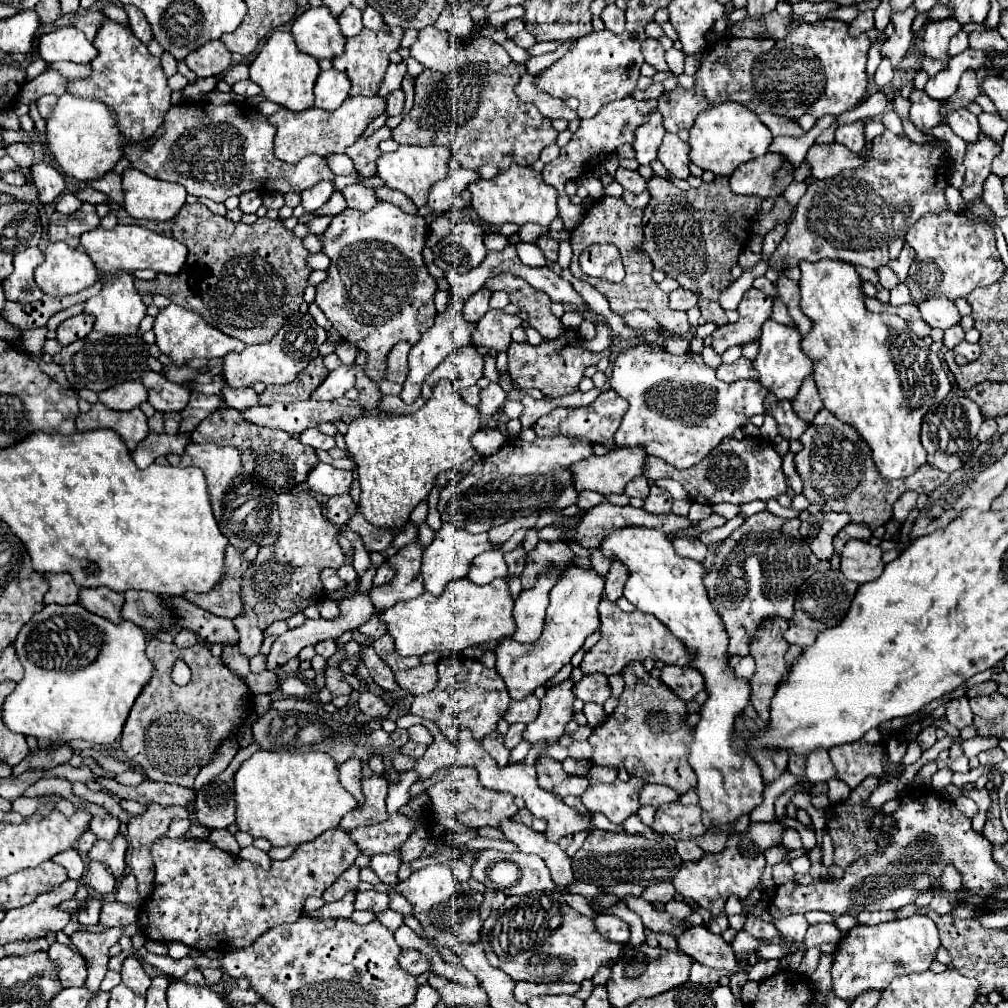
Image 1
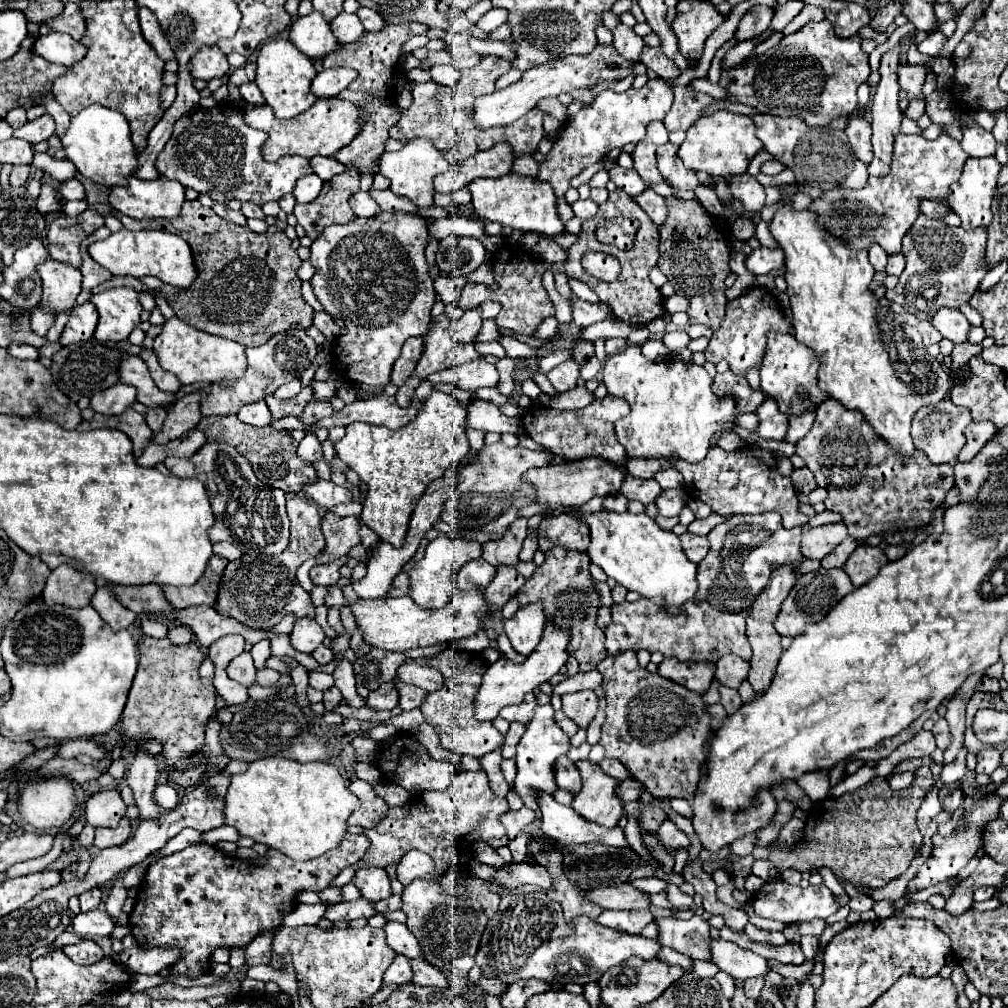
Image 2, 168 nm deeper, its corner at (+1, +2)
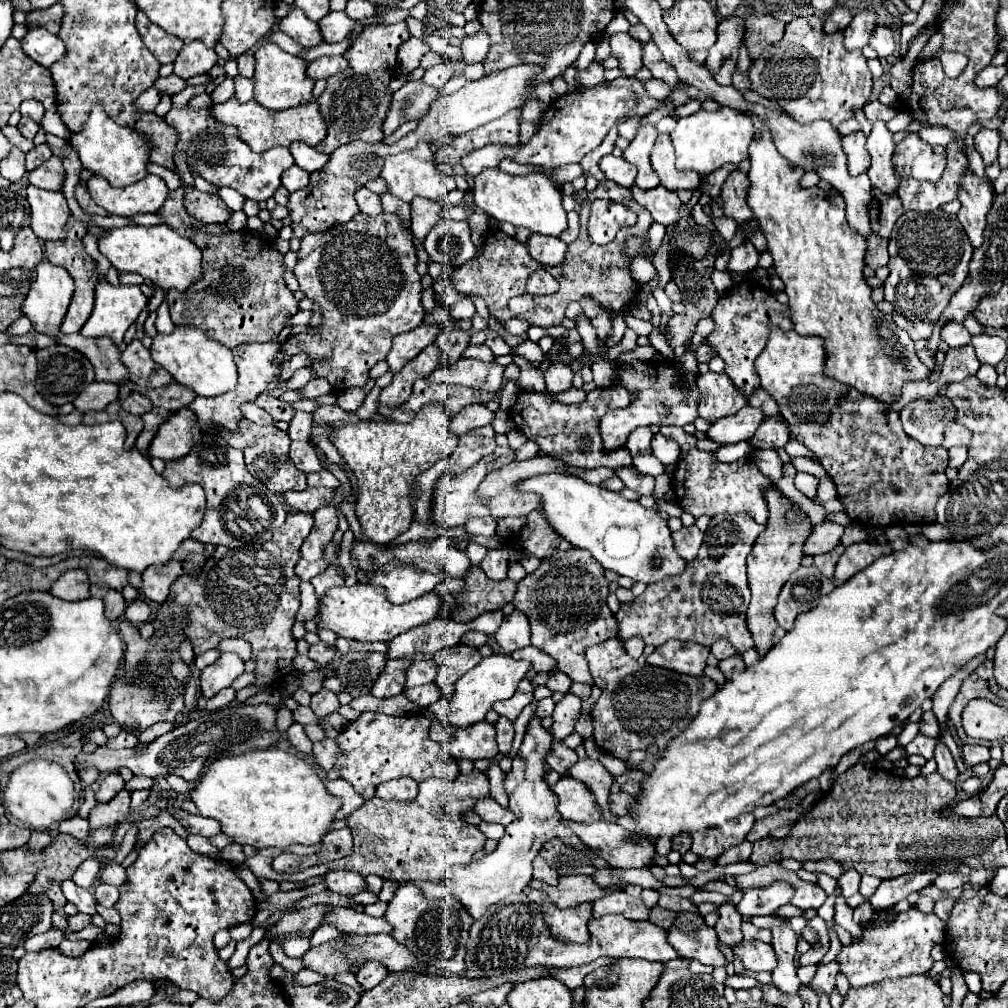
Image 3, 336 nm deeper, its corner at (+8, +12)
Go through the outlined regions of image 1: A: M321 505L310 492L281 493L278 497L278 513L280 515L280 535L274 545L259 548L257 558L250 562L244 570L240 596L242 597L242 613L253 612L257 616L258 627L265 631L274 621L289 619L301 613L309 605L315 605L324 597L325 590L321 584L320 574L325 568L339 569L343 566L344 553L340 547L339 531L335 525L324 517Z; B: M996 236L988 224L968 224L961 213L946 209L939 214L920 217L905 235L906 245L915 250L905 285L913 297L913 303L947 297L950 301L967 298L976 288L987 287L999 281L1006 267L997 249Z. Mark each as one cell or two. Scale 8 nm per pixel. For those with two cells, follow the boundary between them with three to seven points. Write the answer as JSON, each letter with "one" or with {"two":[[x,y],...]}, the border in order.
{"A":"one","B":"one"}

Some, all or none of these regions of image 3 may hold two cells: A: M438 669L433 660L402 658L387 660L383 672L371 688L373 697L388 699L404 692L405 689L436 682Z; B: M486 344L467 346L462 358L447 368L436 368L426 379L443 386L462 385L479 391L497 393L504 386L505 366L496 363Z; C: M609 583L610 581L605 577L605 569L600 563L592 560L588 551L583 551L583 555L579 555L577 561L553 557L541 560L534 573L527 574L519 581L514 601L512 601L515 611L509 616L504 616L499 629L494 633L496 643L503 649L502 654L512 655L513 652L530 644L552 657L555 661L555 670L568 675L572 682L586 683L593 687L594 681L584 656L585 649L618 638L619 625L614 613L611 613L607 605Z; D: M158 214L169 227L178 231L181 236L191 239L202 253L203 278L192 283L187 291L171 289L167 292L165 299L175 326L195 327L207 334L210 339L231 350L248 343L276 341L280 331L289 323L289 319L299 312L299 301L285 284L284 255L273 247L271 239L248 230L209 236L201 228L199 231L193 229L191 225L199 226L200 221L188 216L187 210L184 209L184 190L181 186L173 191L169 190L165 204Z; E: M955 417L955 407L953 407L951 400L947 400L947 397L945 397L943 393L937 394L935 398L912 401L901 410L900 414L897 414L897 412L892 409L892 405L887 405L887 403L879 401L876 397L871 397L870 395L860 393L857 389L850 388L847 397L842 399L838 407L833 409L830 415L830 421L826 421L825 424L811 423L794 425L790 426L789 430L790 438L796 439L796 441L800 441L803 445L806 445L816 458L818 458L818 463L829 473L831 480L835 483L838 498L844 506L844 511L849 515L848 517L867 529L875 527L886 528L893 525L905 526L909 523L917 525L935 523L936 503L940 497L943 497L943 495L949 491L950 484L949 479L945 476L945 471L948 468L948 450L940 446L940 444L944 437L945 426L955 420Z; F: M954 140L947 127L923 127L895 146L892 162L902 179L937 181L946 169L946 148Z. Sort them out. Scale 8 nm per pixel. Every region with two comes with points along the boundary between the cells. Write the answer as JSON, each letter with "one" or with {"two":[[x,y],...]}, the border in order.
{"A":{"two":[[413,661],[405,672],[405,688]]},"B":{"two":[[462,358],[475,357],[480,360],[493,361]]},"C":{"two":[[515,609],[527,617],[530,643]]},"D":"one","E":{"two":[[900,414],[899,420],[902,429],[908,436],[925,445],[939,446]]},"F":{"two":[[917,133],[926,142],[946,147]]}}

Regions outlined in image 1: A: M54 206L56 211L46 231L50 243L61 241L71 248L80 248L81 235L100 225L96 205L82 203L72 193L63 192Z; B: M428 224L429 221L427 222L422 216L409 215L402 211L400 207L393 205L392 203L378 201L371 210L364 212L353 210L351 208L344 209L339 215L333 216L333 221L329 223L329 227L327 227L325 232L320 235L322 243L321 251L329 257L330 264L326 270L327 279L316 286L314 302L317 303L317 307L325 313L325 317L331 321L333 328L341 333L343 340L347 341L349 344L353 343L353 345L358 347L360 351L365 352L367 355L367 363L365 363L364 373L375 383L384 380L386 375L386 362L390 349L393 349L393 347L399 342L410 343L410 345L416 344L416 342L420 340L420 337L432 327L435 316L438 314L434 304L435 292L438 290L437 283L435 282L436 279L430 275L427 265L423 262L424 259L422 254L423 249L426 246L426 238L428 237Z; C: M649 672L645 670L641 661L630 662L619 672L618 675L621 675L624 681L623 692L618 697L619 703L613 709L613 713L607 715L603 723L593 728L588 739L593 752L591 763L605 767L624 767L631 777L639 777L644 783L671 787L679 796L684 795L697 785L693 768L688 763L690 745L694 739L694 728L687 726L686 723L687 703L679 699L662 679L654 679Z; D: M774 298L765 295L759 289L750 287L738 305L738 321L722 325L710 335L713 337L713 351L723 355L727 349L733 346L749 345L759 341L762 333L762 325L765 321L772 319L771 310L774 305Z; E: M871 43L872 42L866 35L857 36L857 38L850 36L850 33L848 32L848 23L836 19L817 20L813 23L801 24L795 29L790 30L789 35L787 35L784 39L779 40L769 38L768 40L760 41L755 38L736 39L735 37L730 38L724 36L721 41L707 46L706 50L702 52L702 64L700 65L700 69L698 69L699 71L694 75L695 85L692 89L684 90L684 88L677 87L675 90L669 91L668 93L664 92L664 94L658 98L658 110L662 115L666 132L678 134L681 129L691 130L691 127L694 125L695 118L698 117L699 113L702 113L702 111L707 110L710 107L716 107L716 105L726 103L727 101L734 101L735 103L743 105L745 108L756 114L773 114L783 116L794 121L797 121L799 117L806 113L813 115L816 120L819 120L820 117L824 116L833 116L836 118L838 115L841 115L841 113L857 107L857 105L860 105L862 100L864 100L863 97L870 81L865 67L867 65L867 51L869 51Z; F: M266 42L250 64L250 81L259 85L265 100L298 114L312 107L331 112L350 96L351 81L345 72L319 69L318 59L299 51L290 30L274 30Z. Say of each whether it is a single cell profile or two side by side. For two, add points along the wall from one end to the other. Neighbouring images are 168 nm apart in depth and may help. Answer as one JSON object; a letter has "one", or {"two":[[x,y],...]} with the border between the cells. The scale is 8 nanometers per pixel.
{"A":{"two":[[82,203],[70,214],[63,214],[56,210]]},"B":"one","C":"one","D":"one","E":"one","F":{"two":[[321,70],[313,86],[314,106]]}}

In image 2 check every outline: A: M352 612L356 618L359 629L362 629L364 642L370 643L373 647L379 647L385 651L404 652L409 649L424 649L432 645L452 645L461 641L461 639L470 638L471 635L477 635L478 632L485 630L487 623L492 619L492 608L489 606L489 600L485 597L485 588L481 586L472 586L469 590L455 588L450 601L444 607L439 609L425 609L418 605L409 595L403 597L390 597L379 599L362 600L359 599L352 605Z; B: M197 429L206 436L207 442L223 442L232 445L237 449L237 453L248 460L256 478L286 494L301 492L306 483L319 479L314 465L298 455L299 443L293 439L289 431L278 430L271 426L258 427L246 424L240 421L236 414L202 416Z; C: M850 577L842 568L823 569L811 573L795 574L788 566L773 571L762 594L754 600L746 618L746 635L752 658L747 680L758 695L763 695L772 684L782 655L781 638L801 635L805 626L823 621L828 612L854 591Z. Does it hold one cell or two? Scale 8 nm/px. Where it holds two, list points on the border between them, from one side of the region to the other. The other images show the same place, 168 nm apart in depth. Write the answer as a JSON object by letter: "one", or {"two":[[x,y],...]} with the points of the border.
{"A":"one","B":"one","C":{"two":[[797,574],[795,583],[789,589],[773,623],[781,637]]}}

